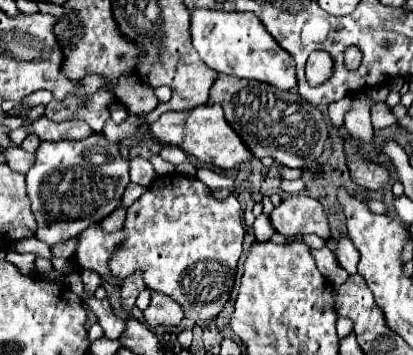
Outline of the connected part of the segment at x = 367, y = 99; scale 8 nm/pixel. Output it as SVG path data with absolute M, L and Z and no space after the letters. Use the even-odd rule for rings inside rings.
M380 84L380 86L376 86L365 93L350 95L353 98L352 106L346 112L344 126L354 140L360 140L362 144L372 142L374 130L372 130L372 124L370 124L370 108L376 102L386 102L388 92L390 92L388 86Z

